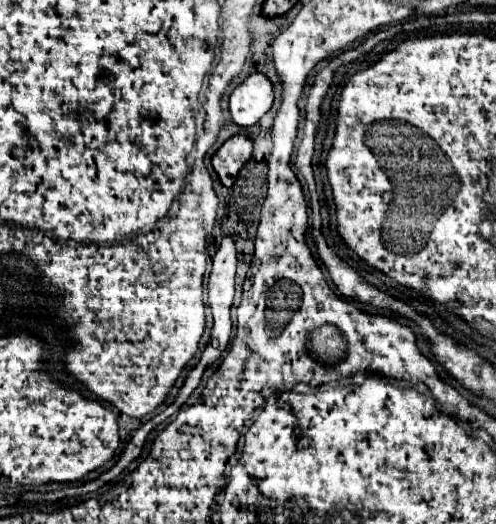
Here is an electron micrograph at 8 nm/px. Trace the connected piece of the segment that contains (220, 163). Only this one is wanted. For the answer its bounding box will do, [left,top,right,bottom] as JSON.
[211,136,253,186]

